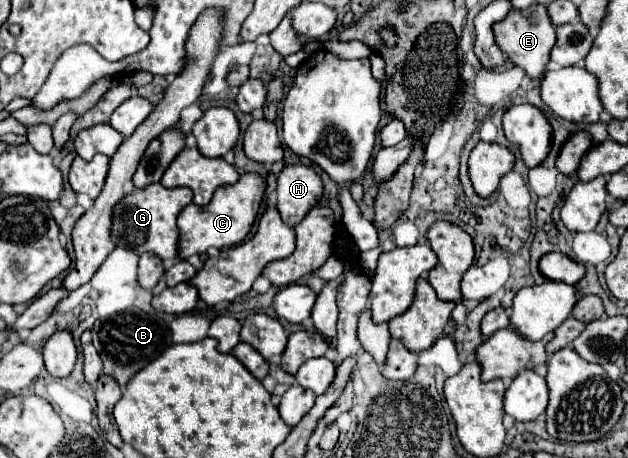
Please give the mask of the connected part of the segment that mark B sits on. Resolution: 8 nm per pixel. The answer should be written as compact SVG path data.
M131 307L129 311L117 313L105 321L95 321L91 333L93 345L103 361L103 375L111 375L121 389L125 389L129 379L139 373L149 361L157 359L167 347L171 347L171 331L163 323L163 317L139 307Z

